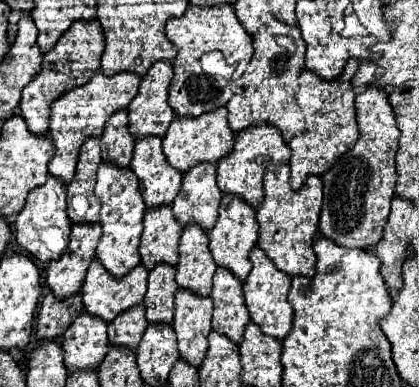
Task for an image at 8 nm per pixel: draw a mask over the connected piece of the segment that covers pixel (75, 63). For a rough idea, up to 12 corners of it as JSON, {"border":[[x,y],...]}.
{"border":[[97,20],[75,22],[23,88],[31,134],[49,130],[51,102],[101,68]]}

